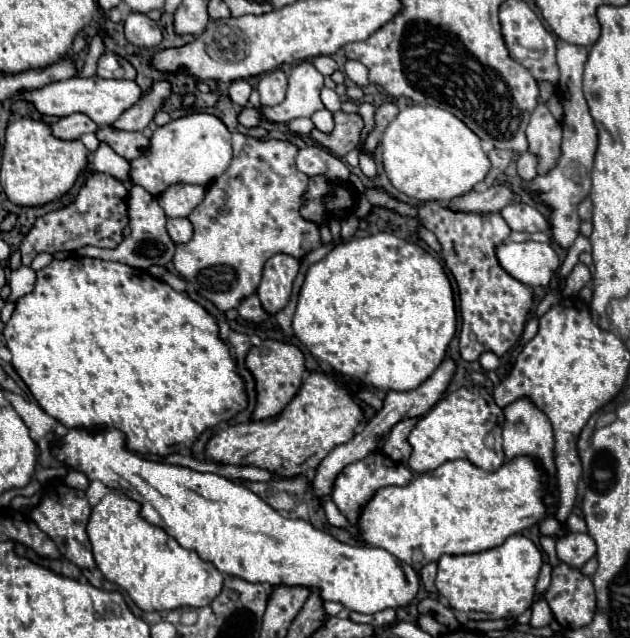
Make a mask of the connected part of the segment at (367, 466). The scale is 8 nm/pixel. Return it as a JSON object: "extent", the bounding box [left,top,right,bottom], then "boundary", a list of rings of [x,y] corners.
{"extent":[331,451,413,525],"boundary":[[[375,451],[367,455],[365,459],[347,465],[335,479],[335,487],[331,493],[331,499],[339,507],[339,511],[349,519],[351,525],[357,525],[359,521],[359,511],[365,507],[365,503],[375,495],[377,489],[387,487],[387,485],[407,485],[413,479],[411,469],[407,469],[403,463],[393,463],[387,455]]]}

